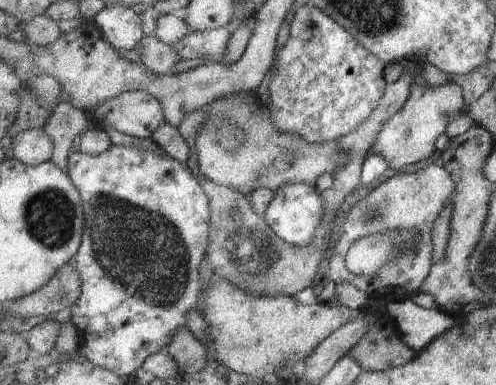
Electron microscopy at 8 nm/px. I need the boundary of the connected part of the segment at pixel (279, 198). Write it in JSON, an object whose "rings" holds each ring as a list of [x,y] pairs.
{"rings":[[[296,182],[283,185],[280,189],[274,191],[272,203],[267,209],[266,222],[279,234],[279,237],[290,242],[295,247],[311,247],[317,233],[319,225],[323,223],[323,217],[326,215],[322,193],[312,184],[306,182]]]}

